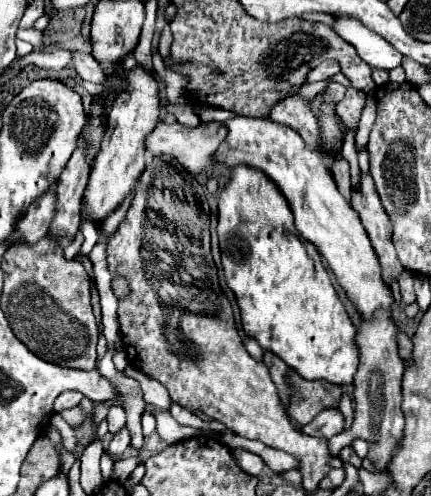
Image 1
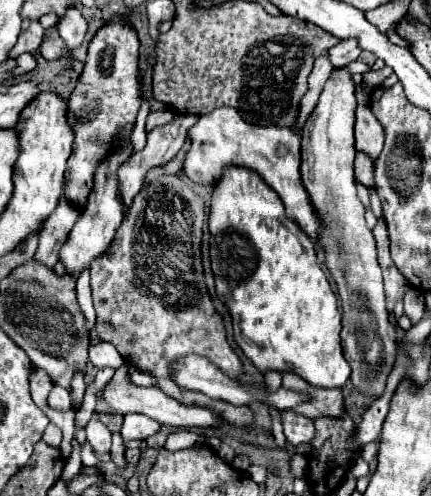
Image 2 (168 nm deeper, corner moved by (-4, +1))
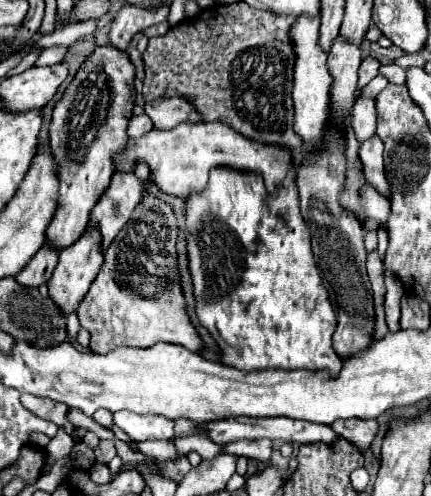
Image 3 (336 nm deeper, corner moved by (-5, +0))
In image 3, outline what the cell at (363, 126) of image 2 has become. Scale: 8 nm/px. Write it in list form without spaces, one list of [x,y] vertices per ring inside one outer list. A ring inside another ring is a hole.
[[[375,135],[361,145],[359,157],[363,161],[367,181],[373,183],[377,187],[377,191],[381,191],[383,195],[389,197],[389,183],[387,183],[385,173],[383,173],[383,147],[385,147],[383,141]]]

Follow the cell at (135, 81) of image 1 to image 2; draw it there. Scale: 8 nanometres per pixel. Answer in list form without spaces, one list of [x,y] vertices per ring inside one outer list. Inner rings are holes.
[[[124,142],[122,150],[114,152],[110,158],[106,158],[98,166],[98,172],[96,172],[96,178],[94,178],[94,190],[88,196],[88,204],[82,210],[82,214],[78,216],[76,226],[72,228],[66,244],[62,246],[62,250],[58,254],[60,262],[66,268],[66,274],[74,274],[74,278],[78,278],[82,270],[90,268],[90,264],[92,264],[94,258],[102,256],[102,252],[108,250],[108,246],[110,246],[110,242],[114,238],[114,232],[118,230],[118,226],[124,220],[124,204],[122,204],[120,196],[118,196],[116,170],[120,168],[122,162],[126,162],[126,158],[130,158],[130,154],[132,154],[132,144]]]

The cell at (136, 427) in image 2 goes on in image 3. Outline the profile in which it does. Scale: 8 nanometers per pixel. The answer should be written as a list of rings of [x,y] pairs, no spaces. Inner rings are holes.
[[[131,411],[113,413],[115,425],[121,427],[133,441],[173,439],[173,421],[163,415],[135,415]]]

